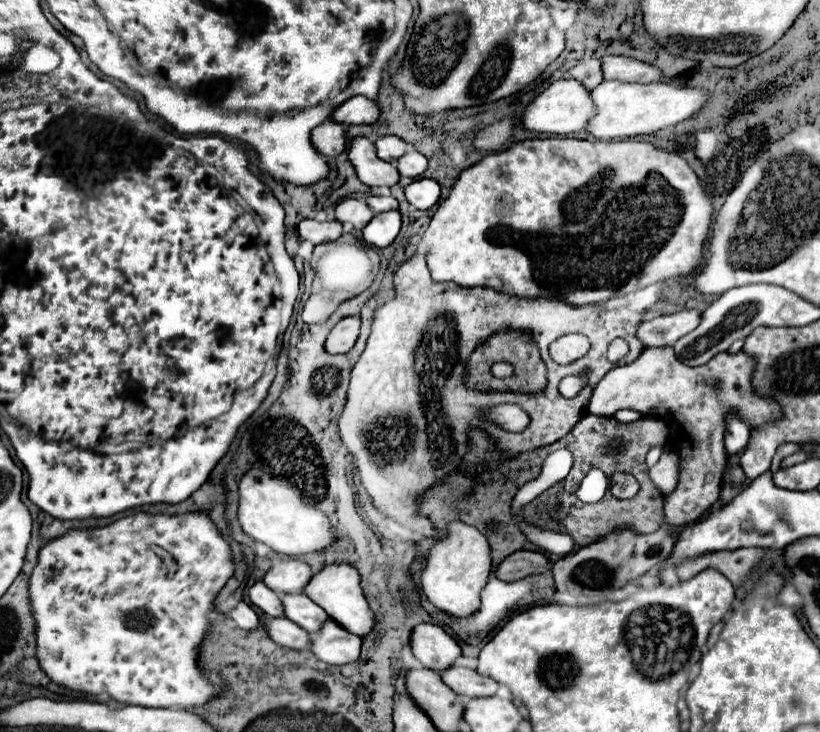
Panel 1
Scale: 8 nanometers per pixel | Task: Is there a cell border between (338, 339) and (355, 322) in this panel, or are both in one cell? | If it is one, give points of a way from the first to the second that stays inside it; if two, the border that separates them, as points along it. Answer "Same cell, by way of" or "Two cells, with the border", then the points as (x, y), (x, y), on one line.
Same cell, by way of (342, 336)

